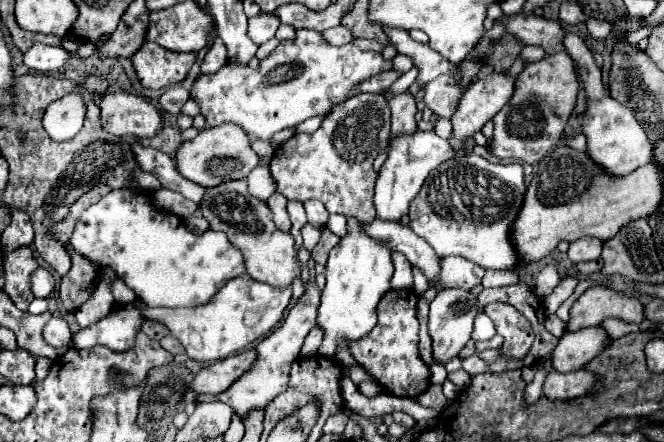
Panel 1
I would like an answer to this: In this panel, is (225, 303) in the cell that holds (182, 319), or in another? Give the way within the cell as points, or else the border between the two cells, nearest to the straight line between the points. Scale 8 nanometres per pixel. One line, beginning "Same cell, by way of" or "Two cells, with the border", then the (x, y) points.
Same cell, by way of (205, 321)

